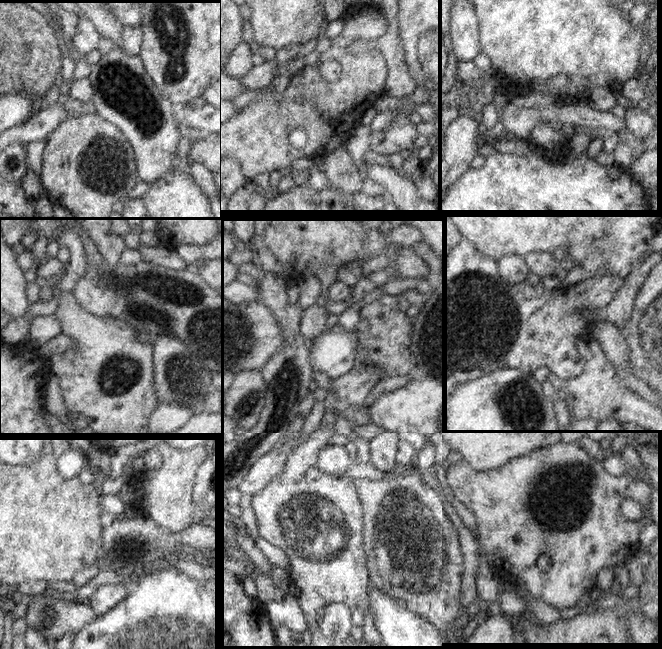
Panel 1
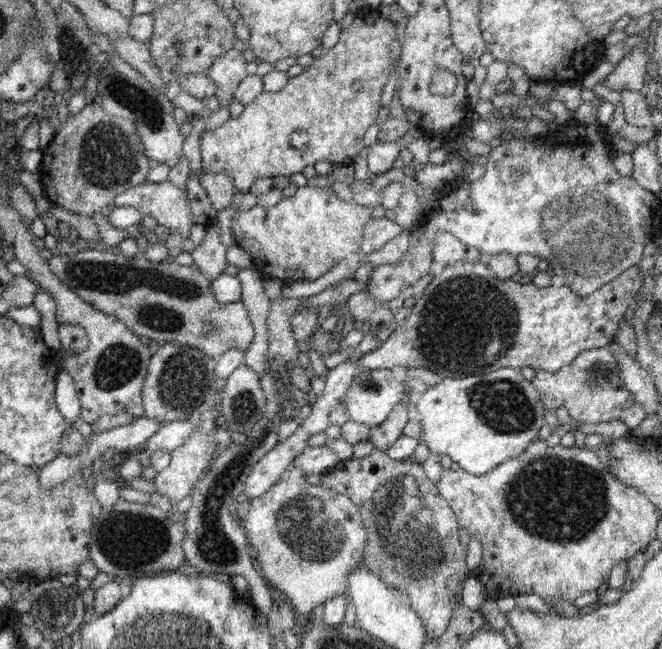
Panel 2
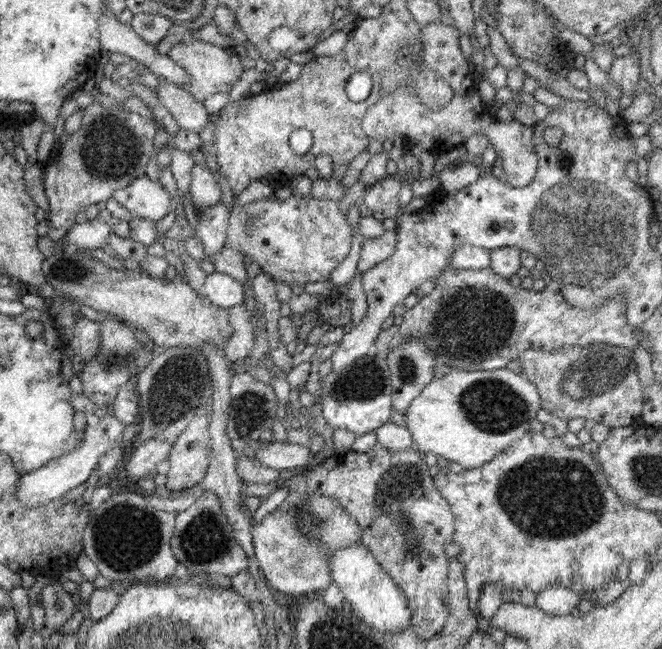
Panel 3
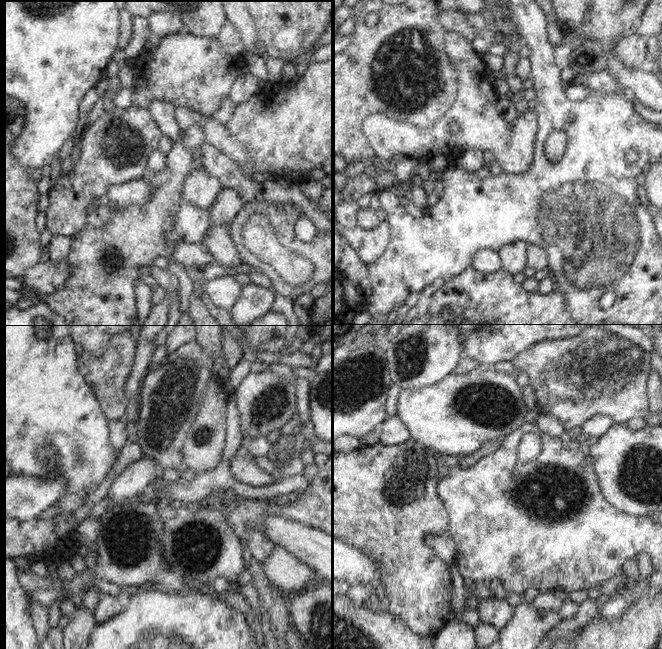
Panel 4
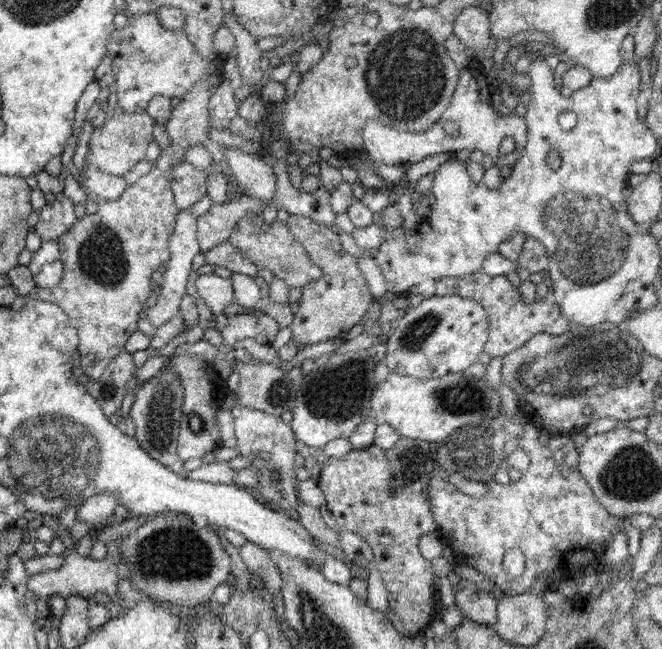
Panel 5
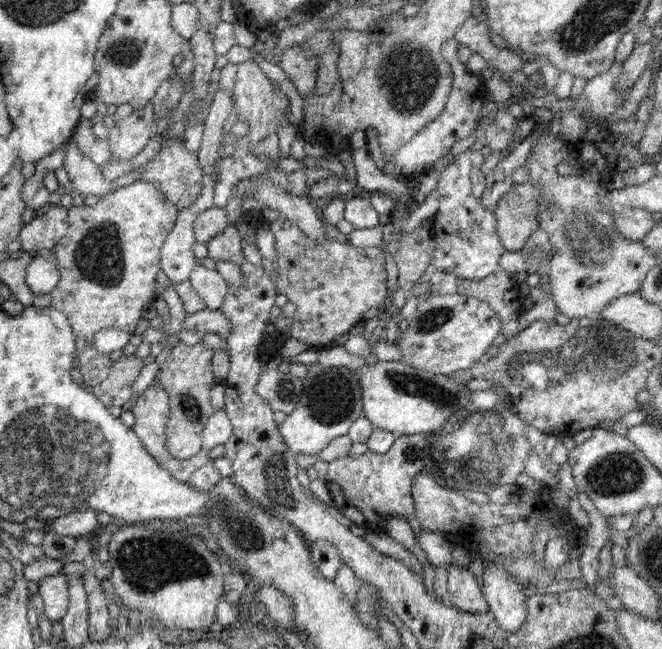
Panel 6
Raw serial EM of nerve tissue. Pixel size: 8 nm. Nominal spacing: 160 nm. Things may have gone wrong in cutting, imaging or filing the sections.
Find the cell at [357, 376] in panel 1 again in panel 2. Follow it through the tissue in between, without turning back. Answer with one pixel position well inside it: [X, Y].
[468, 323]

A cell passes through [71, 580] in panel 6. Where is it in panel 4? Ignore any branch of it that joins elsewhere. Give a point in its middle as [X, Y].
[78, 630]

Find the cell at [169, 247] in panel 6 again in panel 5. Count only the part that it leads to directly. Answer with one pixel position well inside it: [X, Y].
[184, 246]

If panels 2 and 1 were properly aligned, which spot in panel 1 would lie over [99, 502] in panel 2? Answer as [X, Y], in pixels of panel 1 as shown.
[93, 509]

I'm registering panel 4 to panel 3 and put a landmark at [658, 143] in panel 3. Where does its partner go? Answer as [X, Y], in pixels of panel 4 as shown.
[661, 142]

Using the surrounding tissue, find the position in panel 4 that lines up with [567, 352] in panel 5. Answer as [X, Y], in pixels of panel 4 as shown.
[570, 351]

